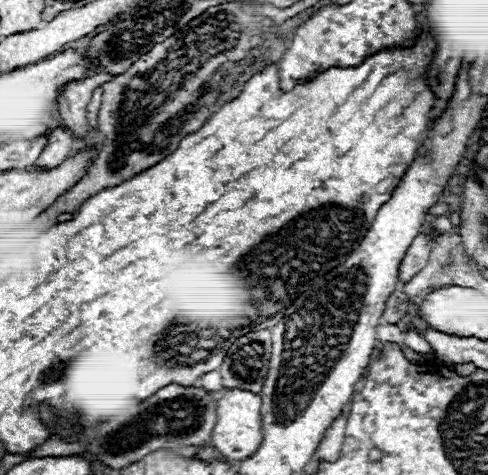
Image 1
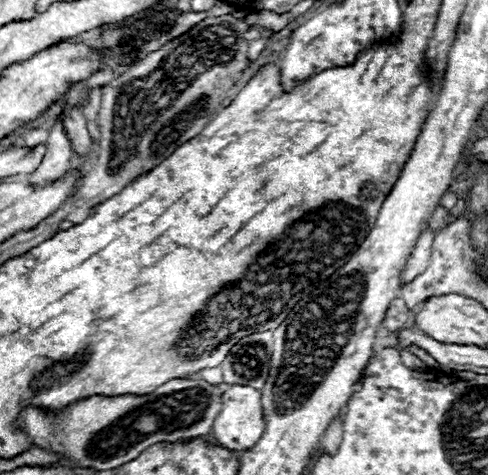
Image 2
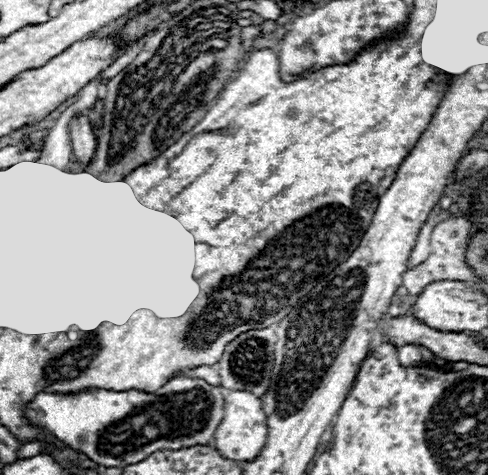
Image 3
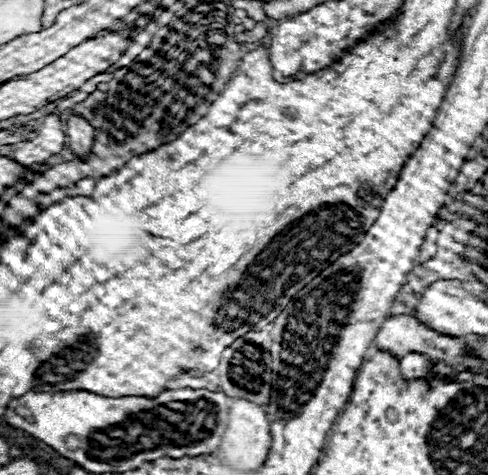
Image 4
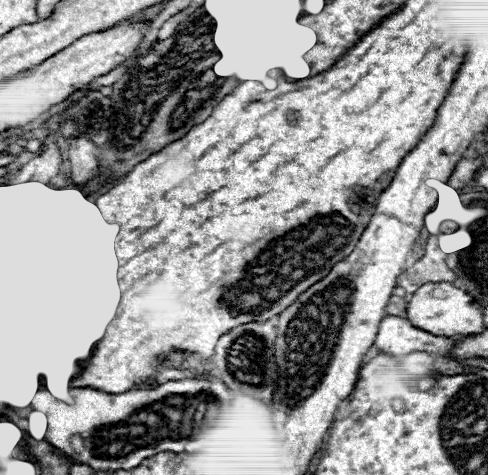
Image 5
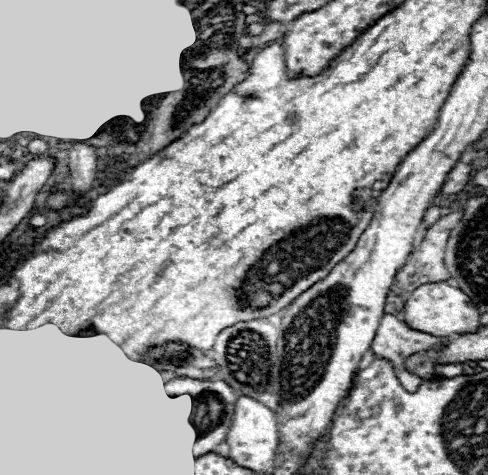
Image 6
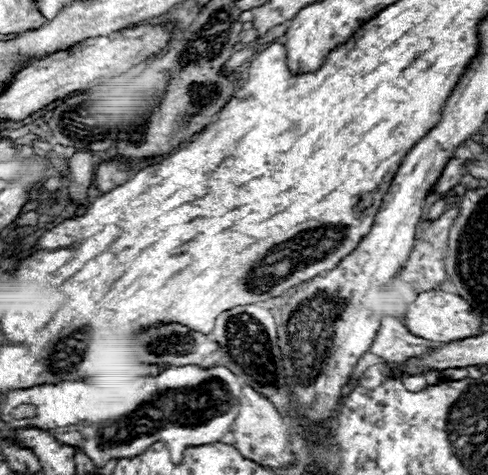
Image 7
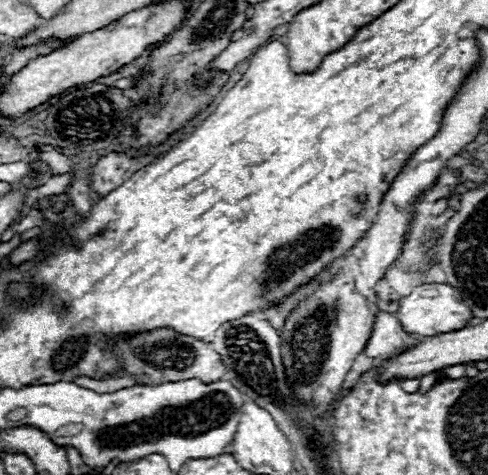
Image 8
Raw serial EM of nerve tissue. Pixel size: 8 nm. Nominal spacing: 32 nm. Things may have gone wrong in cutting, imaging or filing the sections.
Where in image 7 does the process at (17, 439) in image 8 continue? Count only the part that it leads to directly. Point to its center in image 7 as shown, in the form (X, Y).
(58, 462)

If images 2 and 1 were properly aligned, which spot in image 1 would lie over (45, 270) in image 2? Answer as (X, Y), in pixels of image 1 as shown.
(41, 266)

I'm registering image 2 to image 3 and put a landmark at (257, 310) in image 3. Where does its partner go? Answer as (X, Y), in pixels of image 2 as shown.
(257, 314)

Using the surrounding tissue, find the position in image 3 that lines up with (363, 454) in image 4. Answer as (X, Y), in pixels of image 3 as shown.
(362, 442)

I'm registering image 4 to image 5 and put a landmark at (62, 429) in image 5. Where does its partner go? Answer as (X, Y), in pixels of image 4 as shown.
(55, 428)

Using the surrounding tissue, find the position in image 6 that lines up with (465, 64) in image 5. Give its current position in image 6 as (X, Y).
(465, 64)

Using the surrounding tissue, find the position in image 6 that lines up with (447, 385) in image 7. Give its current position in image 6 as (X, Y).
(444, 384)

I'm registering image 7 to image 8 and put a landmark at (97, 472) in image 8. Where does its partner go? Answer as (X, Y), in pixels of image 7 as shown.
(101, 466)

